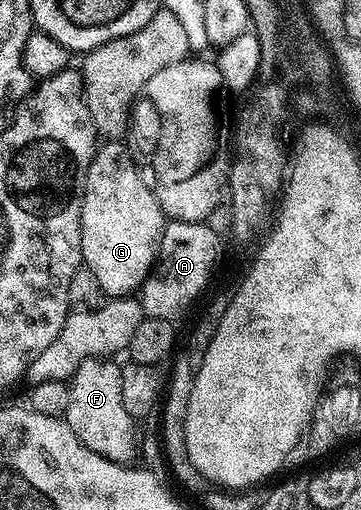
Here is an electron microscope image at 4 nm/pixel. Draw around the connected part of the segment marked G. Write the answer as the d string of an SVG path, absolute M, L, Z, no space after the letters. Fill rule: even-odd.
M106 142L88 166L82 203L82 262L96 274L110 298L137 293L154 268L162 229L168 220L154 196L147 177L138 173L130 152L122 142ZM146 179L146 180L145 180Z

